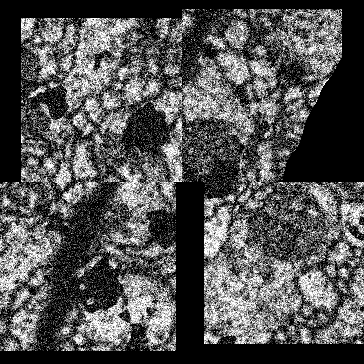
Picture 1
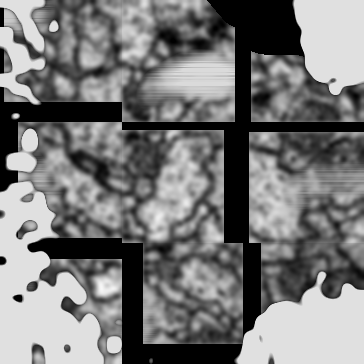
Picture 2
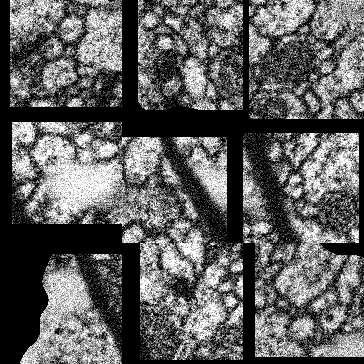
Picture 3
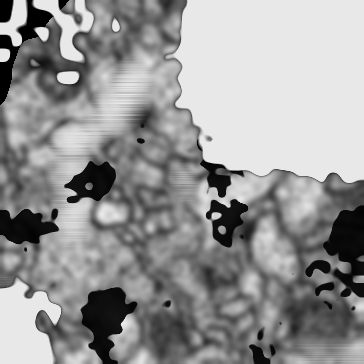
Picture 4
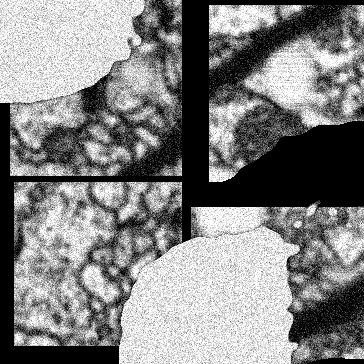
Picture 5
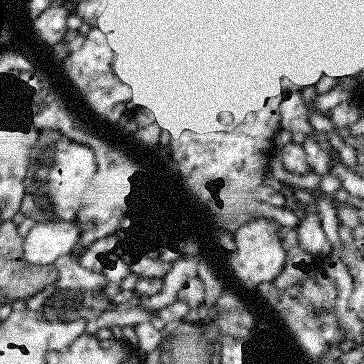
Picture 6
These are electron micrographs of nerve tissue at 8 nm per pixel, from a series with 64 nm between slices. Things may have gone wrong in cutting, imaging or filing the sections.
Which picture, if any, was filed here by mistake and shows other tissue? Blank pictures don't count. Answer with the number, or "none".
none

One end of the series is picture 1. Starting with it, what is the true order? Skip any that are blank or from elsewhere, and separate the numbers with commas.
1, 2, 3, 4, 5, 6

